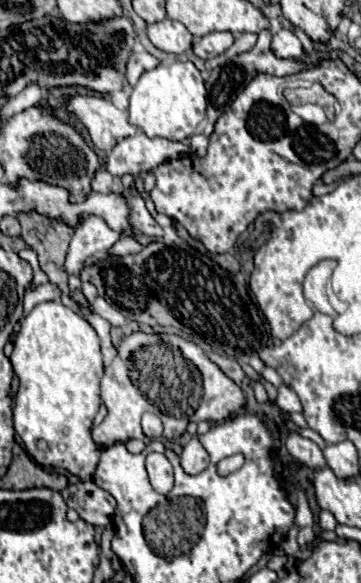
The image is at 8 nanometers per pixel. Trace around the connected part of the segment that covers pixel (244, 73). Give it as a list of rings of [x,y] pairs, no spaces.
[[[262,31],[258,35],[258,43],[246,51],[246,53],[240,53],[236,55],[234,59],[226,61],[224,65],[212,69],[208,81],[206,81],[206,89],[208,89],[208,121],[204,121],[200,125],[200,133],[206,133],[206,137],[212,135],[214,131],[214,123],[216,119],[220,117],[220,113],[224,113],[228,109],[228,105],[232,103],[232,95],[234,91],[240,91],[244,89],[244,85],[248,85],[248,81],[252,81],[252,77],[256,77],[258,73],[268,73],[268,75],[292,75],[292,73],[298,73],[300,69],[306,69],[308,65],[304,61],[288,61],[288,59],[278,59],[270,48],[272,40],[271,33],[268,31]]]

